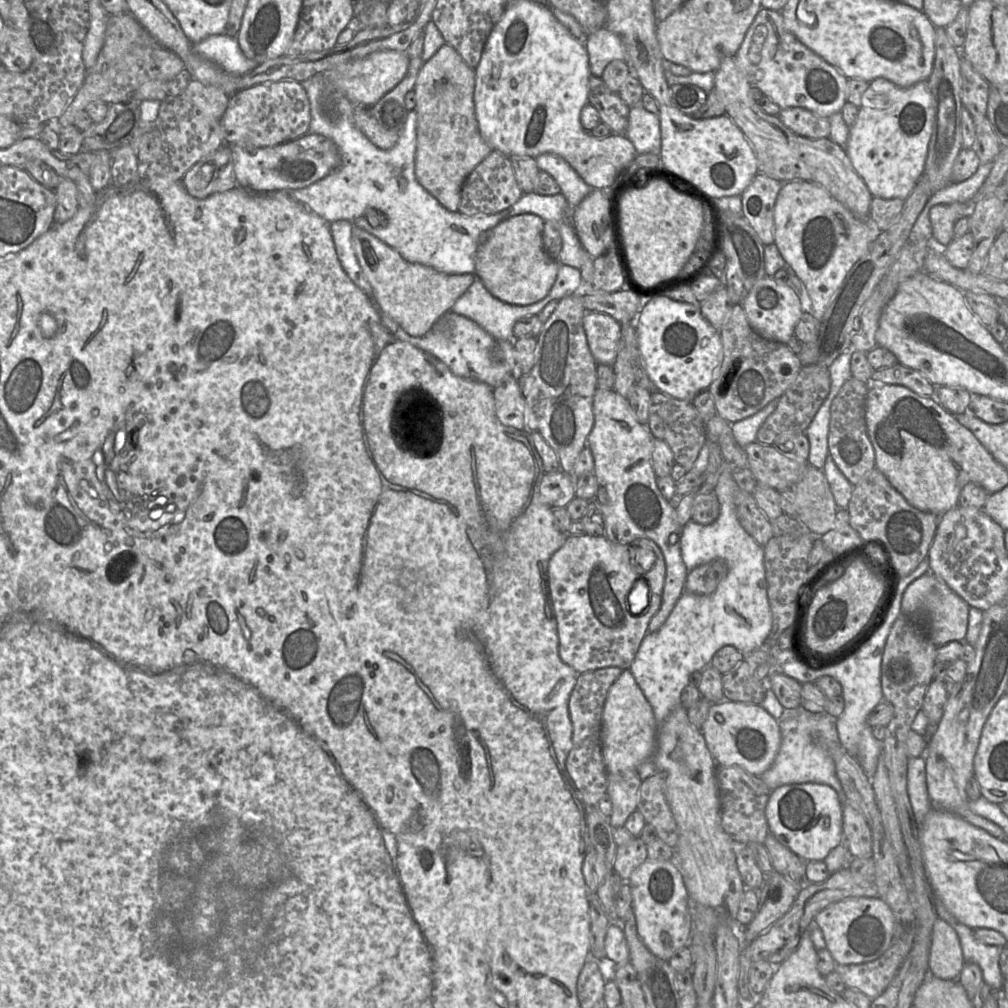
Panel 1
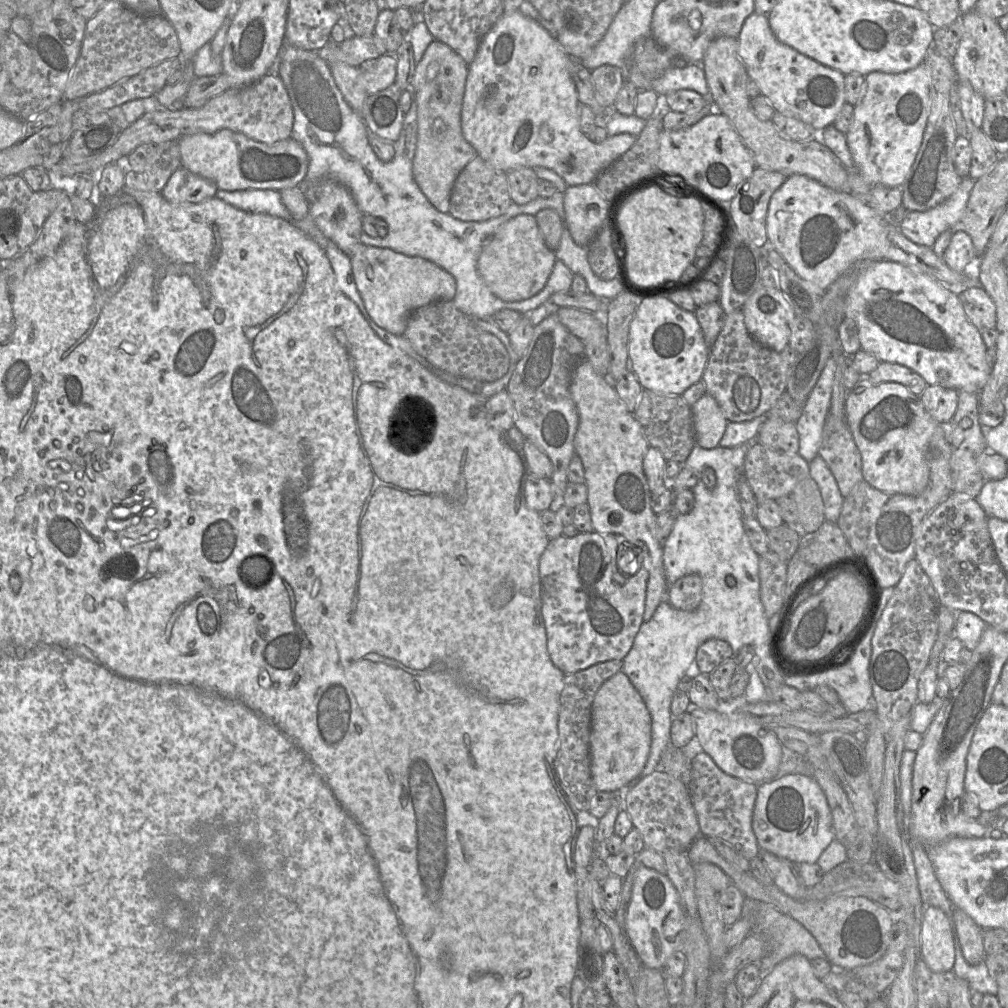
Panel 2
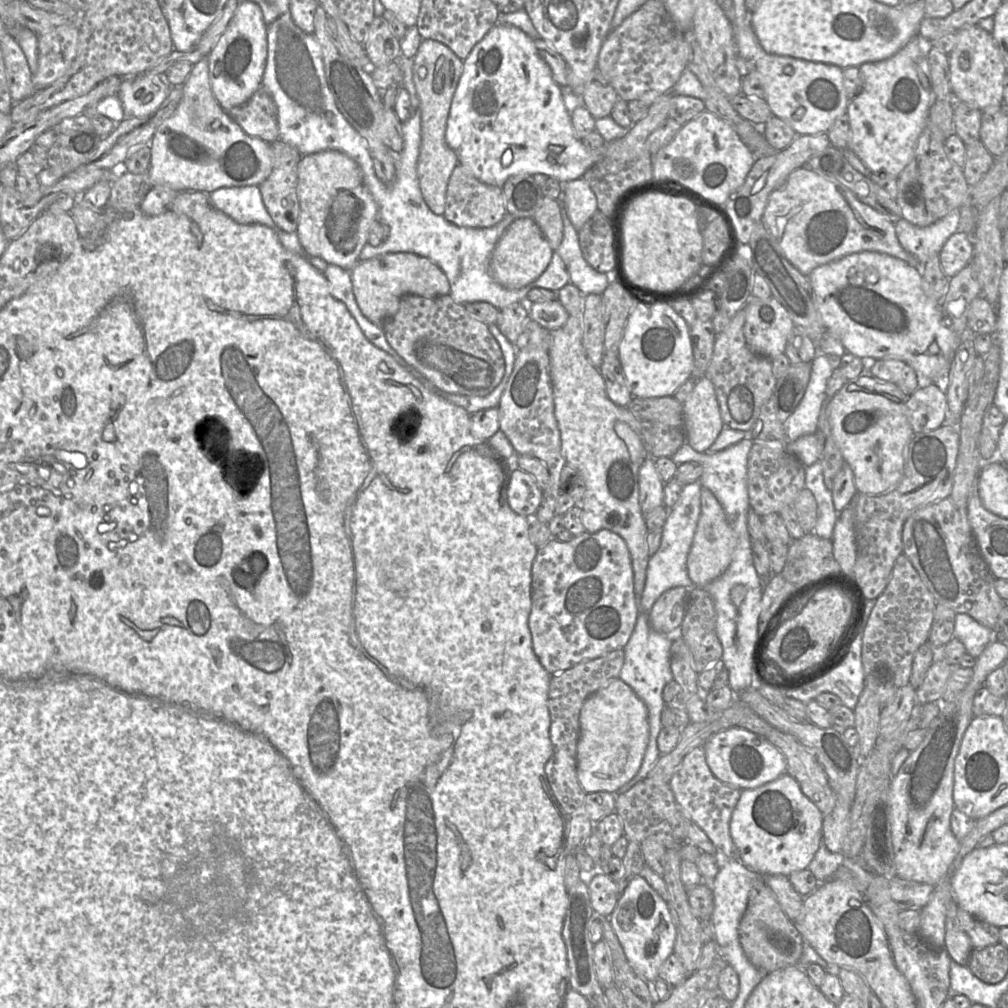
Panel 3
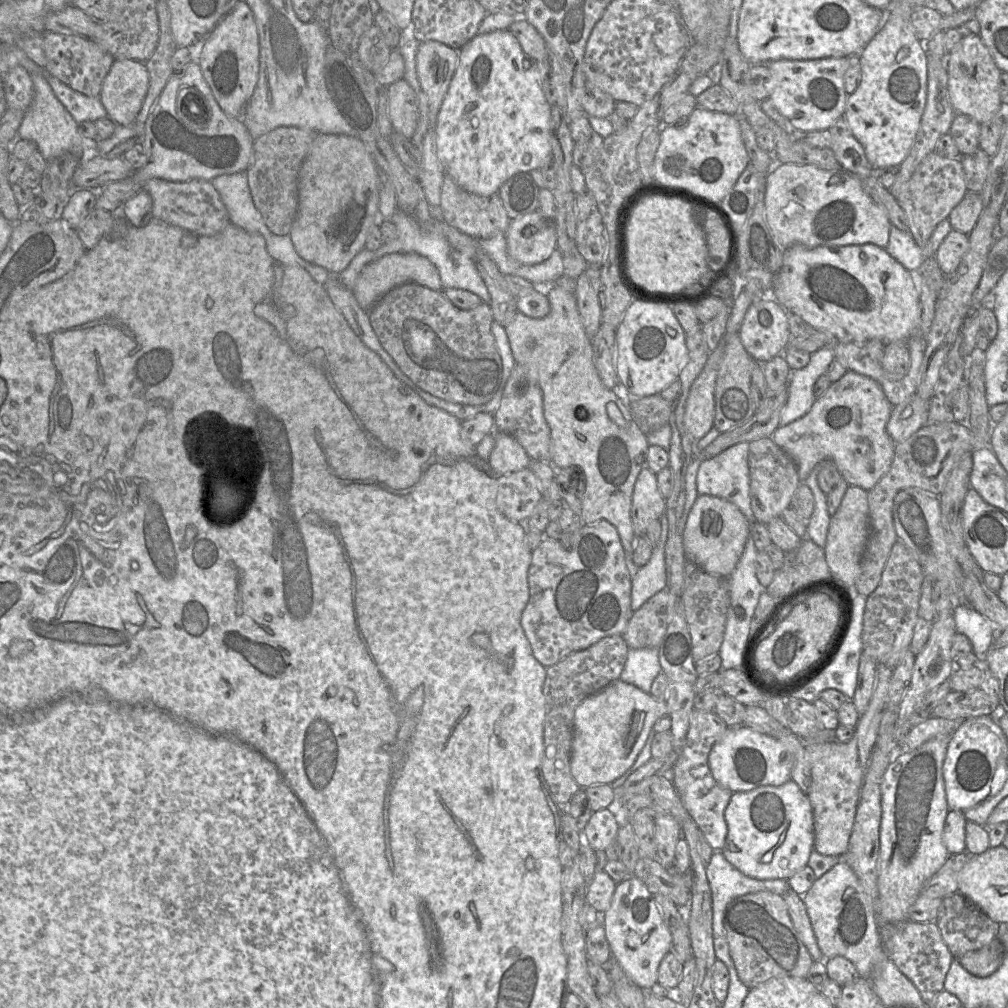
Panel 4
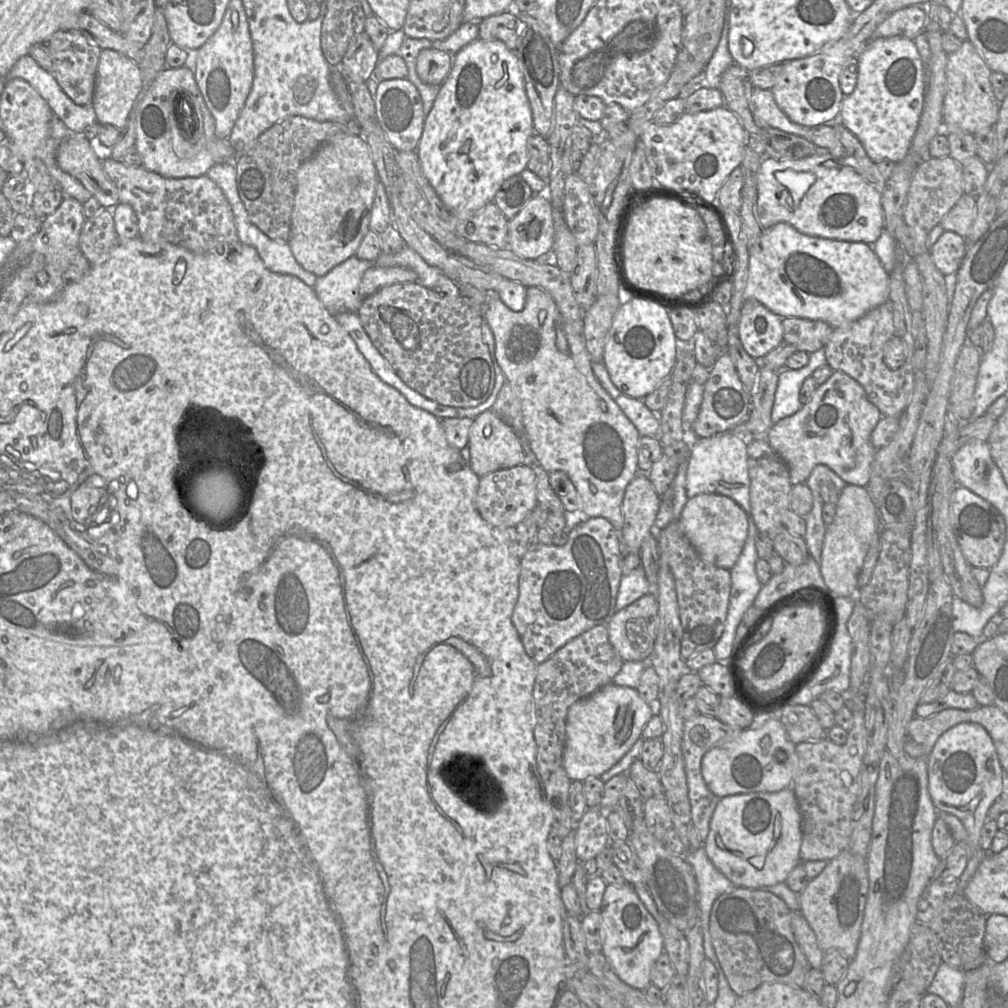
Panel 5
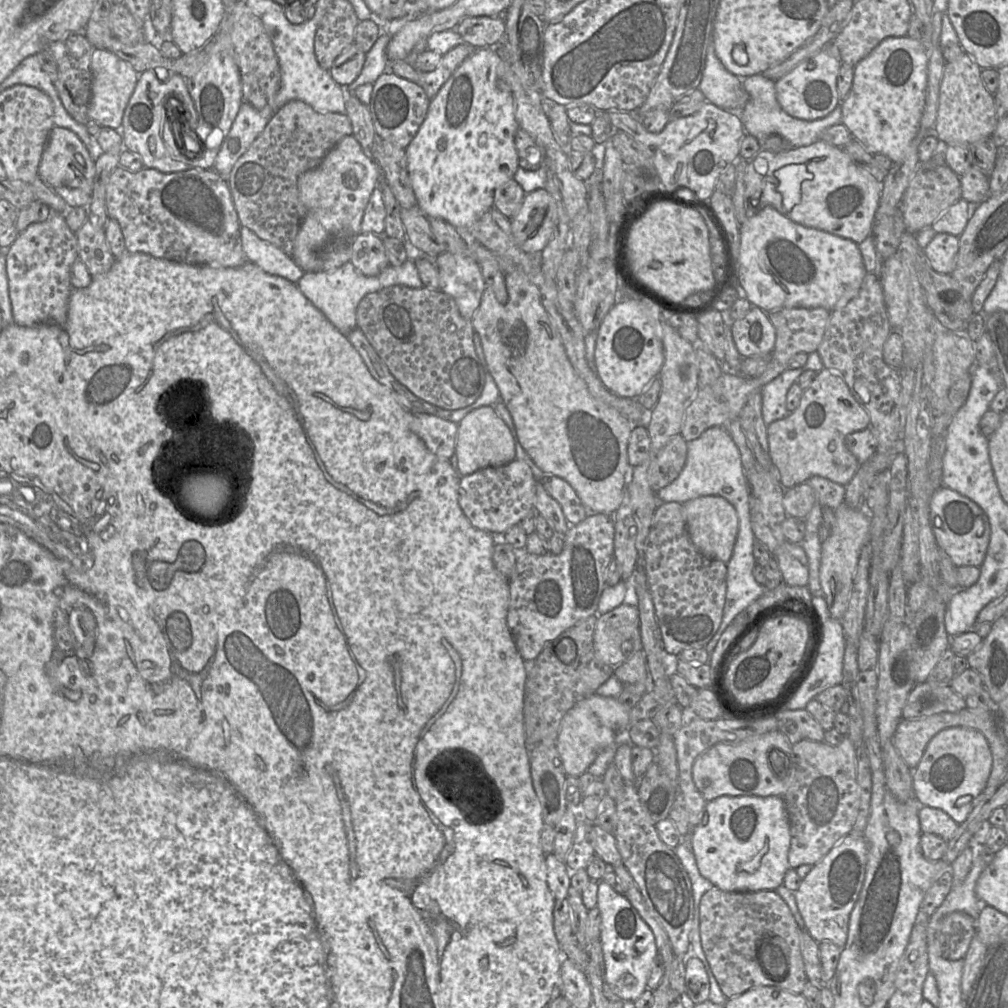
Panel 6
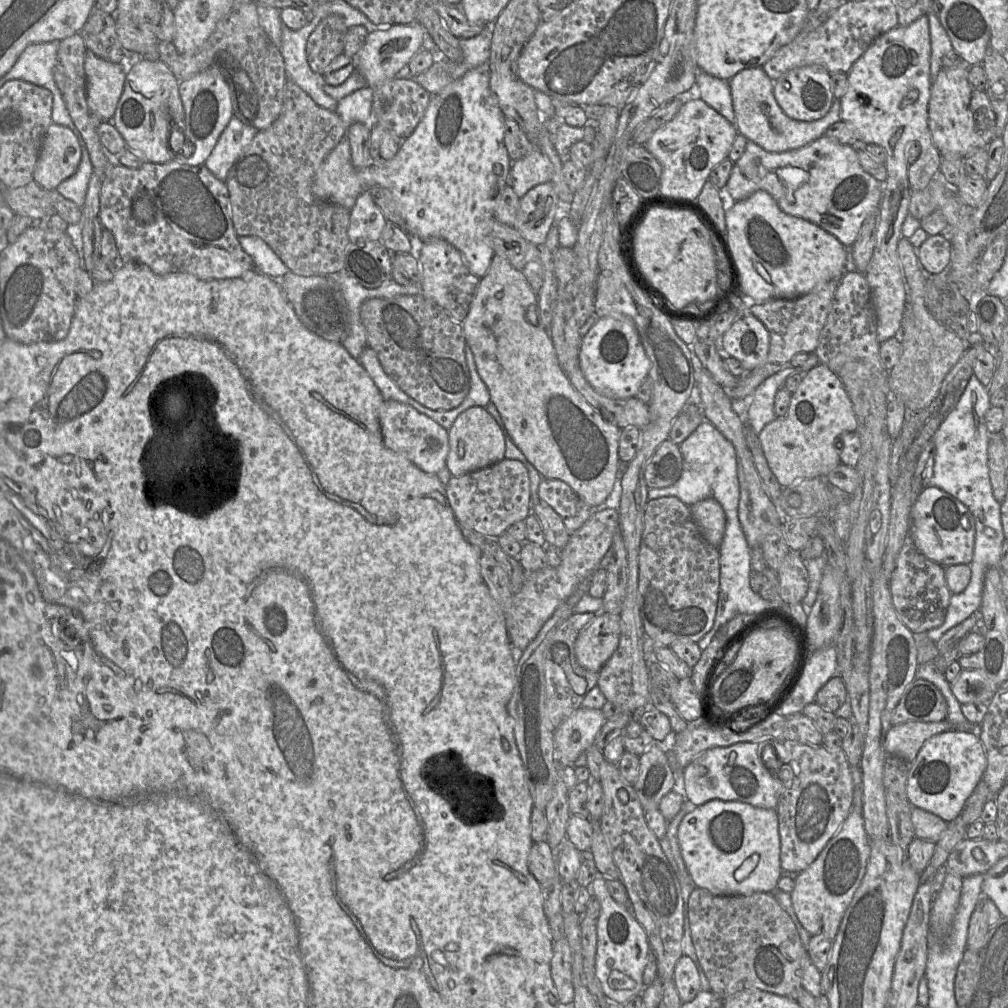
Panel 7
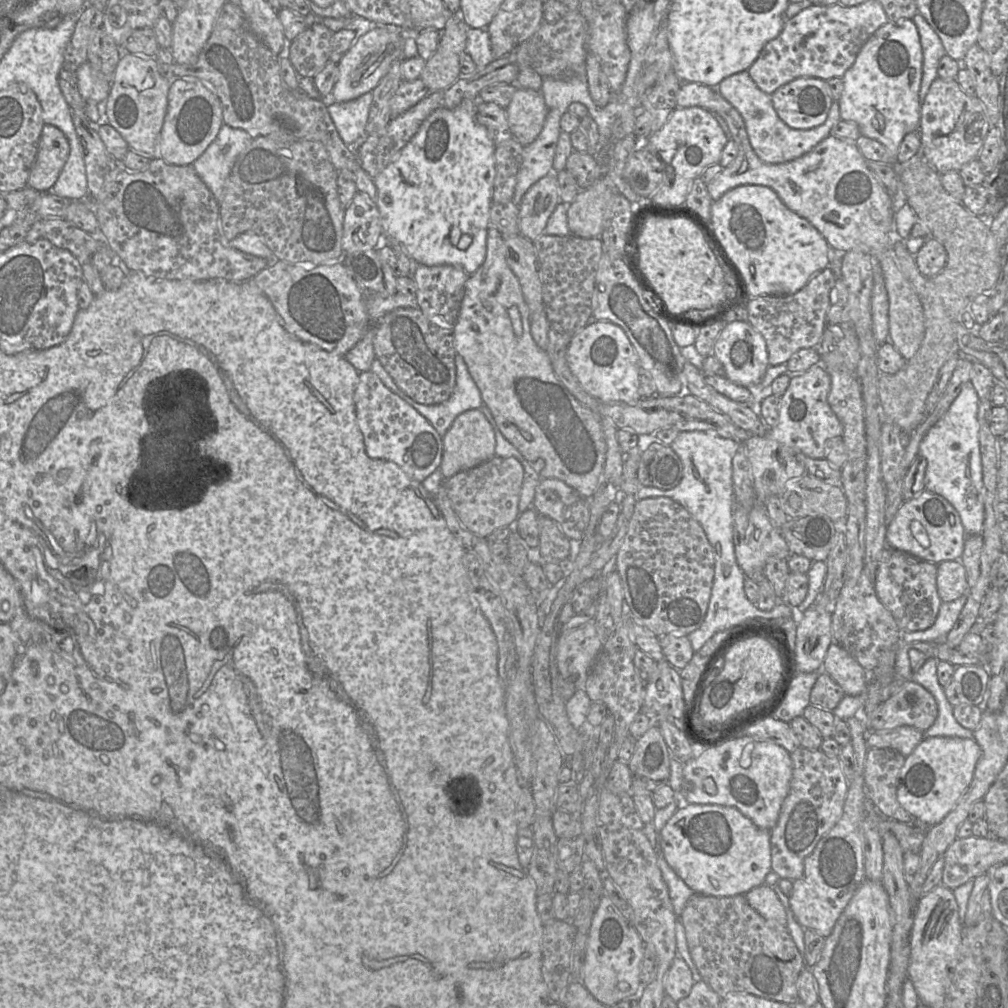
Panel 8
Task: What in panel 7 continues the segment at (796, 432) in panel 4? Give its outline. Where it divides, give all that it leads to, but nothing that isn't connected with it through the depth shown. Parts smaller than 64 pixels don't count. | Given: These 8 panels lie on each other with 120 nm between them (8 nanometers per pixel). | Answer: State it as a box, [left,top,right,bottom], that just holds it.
[758,363,858,487]

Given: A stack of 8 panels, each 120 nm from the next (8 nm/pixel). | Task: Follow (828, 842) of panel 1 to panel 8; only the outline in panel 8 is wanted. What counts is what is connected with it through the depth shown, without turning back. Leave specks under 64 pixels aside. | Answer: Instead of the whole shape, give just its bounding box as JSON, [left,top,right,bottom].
[659,804,771,895]

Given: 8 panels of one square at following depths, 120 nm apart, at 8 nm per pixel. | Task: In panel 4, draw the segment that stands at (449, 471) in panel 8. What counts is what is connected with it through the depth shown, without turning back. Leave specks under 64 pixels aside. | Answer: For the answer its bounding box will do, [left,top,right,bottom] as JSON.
[487,429,530,474]

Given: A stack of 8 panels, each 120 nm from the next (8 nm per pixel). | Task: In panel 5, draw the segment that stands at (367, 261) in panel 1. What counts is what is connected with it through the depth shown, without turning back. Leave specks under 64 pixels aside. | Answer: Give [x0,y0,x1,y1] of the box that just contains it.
[360,267,417,298]

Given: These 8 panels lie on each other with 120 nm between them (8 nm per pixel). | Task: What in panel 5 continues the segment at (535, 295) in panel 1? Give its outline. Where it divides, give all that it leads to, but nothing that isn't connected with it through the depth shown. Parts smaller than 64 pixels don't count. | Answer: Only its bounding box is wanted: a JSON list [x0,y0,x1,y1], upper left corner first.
[508,194,553,259]

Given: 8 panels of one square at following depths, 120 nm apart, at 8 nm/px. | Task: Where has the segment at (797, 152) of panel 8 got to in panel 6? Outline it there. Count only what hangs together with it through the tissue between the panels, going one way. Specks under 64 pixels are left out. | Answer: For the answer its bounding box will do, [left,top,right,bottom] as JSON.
[741,74,841,147]

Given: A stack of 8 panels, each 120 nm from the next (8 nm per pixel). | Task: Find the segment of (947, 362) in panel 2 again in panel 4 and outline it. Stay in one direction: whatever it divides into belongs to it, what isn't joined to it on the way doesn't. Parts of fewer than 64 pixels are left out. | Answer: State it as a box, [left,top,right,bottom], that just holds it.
[772,244,921,343]

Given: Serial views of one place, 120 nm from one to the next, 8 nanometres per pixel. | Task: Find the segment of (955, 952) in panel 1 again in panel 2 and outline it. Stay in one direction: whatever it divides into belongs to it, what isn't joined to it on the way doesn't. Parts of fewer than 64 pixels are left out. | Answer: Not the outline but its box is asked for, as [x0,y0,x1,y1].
[920,906,955,973]

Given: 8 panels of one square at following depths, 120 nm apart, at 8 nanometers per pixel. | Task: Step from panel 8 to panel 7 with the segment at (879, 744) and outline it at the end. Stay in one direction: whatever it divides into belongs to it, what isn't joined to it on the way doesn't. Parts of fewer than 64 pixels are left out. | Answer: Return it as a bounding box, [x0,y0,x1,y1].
[885,719,953,764]

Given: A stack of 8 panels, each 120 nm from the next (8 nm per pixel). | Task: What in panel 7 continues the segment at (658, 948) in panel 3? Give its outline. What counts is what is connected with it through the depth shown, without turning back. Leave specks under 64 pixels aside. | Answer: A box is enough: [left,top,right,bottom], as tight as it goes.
[590,872,650,1004]

